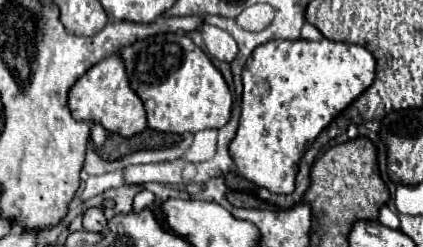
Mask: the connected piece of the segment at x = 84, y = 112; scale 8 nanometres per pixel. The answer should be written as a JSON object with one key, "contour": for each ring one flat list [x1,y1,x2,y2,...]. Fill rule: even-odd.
{"contour":[[112,54,92,66,70,90,68,106,76,120,92,120,102,124,108,132,116,132,120,136,134,136,146,128,146,110,138,94,130,88,128,74,124,70,122,56]]}

